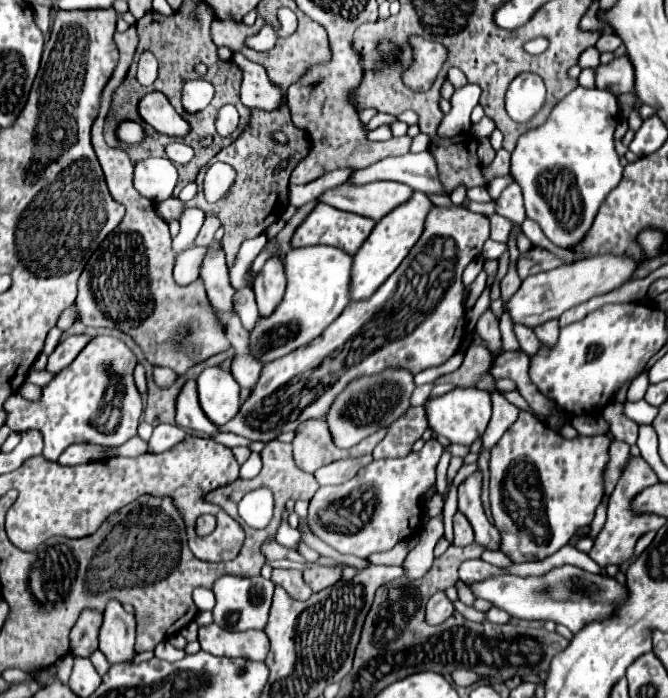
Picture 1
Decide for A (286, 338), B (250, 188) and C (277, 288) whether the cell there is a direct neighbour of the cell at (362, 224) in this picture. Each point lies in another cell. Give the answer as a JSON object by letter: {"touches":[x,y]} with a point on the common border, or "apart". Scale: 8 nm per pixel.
{"A":{"touches":[327,245]},"B":"apart","C":"apart"}

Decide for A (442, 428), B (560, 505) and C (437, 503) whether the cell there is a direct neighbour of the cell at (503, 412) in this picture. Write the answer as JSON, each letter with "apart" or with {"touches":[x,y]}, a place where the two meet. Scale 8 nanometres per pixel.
{"A":{"touches":[491,414]},"B":{"touches":[506,429]},"C":"apart"}

